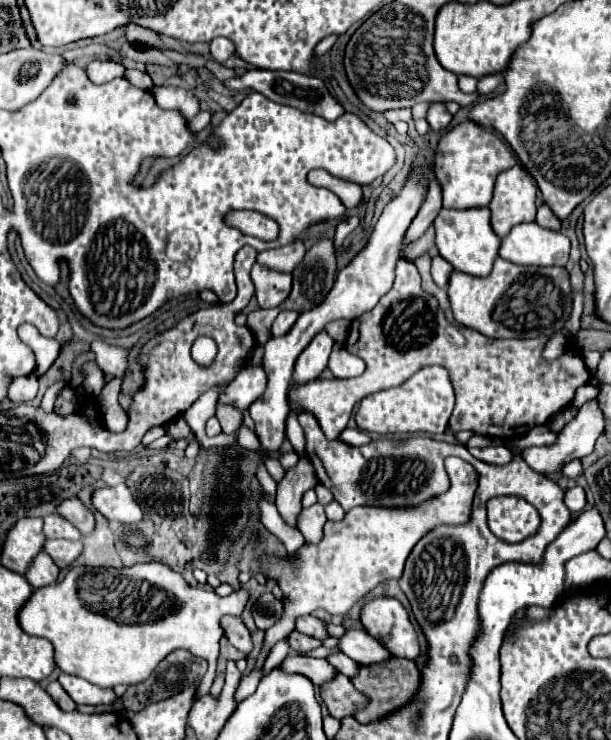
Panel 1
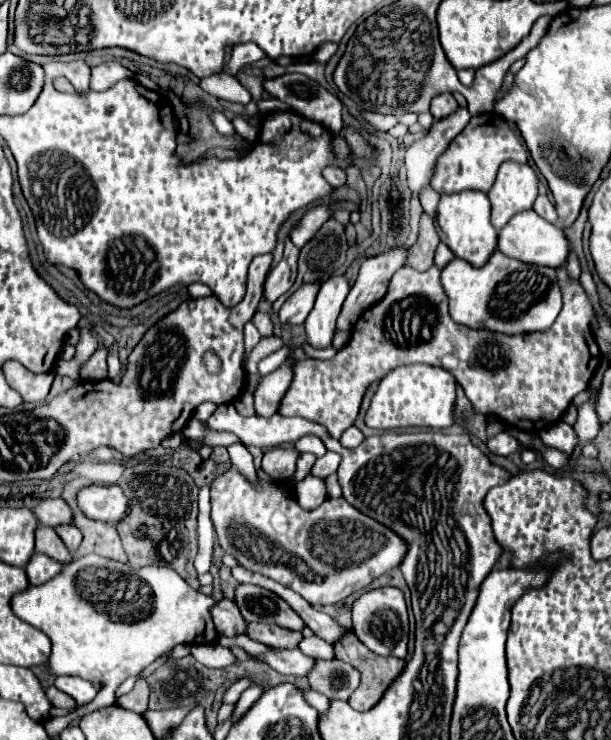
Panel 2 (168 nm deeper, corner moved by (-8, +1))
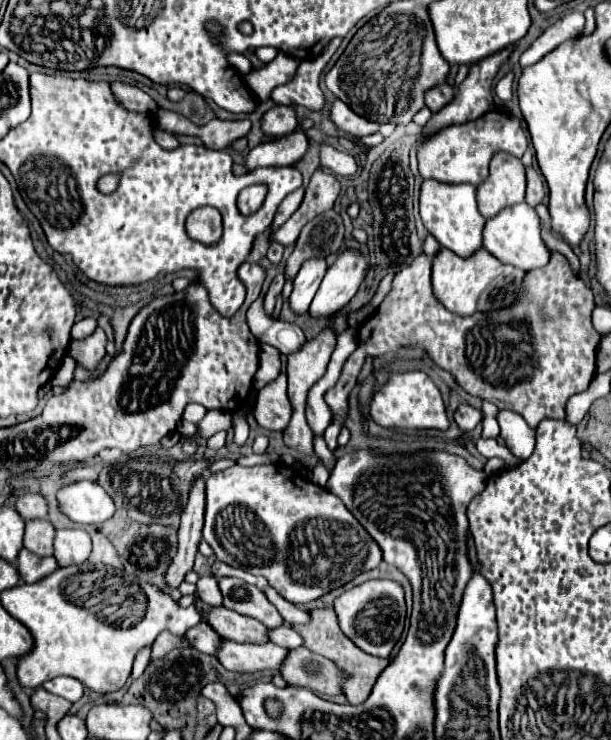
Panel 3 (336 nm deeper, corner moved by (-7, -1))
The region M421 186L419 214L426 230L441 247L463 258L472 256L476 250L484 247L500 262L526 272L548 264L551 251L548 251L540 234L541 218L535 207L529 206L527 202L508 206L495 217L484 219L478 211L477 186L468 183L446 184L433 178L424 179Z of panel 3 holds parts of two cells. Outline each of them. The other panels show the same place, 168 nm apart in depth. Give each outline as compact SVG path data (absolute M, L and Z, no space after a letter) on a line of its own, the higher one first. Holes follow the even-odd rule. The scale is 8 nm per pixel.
M433 178L424 179L421 186L419 214L426 230L436 238L440 246L463 258L468 258L483 248L482 234L487 219L478 211L477 186L468 183L446 184Z
M519 202L500 210L495 217L487 219L483 228L482 247L492 256L498 258L504 264L510 264L521 270L532 270L546 266L549 262L550 253L545 246L544 239L540 234L541 218L536 213L535 207L527 202Z

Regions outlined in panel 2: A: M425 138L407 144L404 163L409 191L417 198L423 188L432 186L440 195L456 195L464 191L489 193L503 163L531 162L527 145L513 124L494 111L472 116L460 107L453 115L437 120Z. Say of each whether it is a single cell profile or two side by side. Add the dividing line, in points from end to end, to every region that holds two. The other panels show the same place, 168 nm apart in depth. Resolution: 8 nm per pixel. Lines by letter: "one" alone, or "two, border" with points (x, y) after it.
A: two, border (471, 117), (436, 160), (435, 173), (432, 176), (431, 185)

